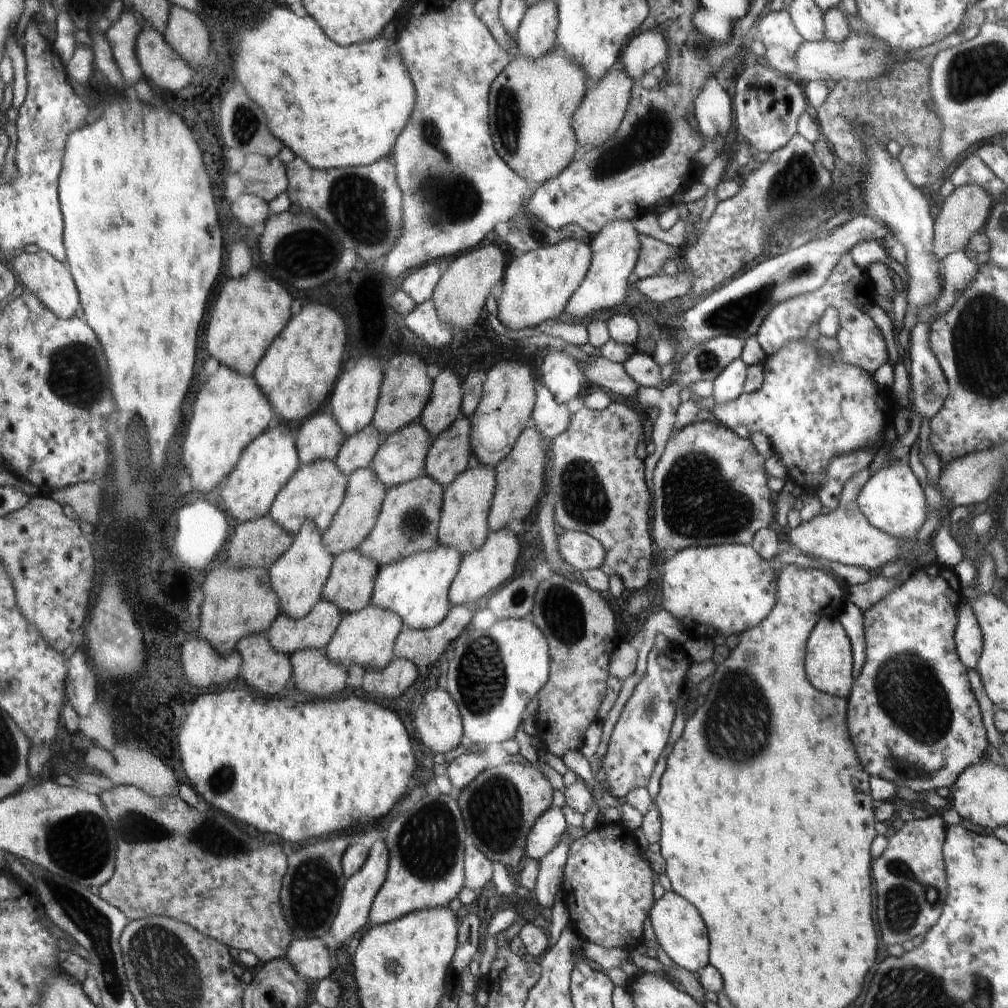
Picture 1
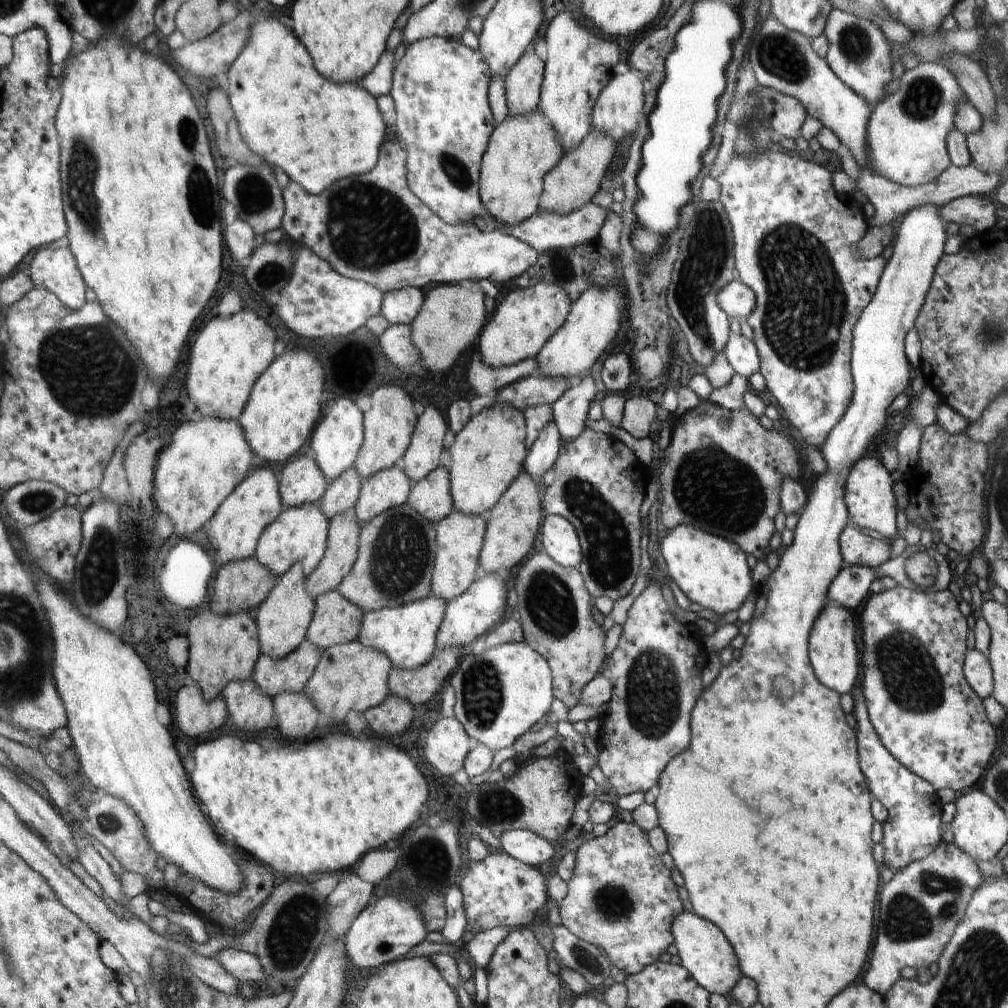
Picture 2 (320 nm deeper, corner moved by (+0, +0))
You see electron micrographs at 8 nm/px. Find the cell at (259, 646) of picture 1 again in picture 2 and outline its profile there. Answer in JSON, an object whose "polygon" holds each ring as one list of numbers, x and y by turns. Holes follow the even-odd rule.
{"polygon":[[252,677,244,682,231,681,221,696,226,702,234,730,256,734,274,726,273,698,258,690]]}

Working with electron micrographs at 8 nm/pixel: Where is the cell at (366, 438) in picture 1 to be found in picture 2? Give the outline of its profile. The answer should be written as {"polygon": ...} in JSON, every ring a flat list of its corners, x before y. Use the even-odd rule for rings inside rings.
{"polygon":[[355,466,342,472,328,484,328,489,319,506,332,522,336,514,352,512,355,509,361,488,361,477]]}

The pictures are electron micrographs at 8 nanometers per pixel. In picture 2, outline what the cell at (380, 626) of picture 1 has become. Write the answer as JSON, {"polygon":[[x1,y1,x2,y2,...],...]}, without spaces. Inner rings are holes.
{"polygon":[[360,640,340,642,322,650,315,672,303,689,304,694,318,706,322,716,342,726,351,710,363,714,384,702,389,694,387,681,391,669,392,662,384,652,364,646]]}

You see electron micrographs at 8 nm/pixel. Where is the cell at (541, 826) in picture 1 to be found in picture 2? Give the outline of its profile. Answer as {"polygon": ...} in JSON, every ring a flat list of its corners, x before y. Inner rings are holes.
{"polygon":[[508,830,499,838,505,854,528,866,540,866,555,855,554,844,530,830]]}

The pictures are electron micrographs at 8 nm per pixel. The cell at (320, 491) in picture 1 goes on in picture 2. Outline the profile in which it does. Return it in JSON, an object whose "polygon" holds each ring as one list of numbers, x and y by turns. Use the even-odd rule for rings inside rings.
{"polygon":[[316,502,286,507,261,535,257,551,253,556,256,556,262,564,266,564,266,568,272,570,276,577,285,574,294,562,302,564,302,569,308,577,316,570,316,566,321,565,328,549,330,523,326,512,322,512,322,508]]}

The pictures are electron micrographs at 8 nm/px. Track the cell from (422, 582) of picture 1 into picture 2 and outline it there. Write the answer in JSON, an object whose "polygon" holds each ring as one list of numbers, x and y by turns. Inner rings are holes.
{"polygon":[[431,595,426,600,406,602,402,606,370,610,363,614,362,628,357,640,364,646,384,652,390,658,392,666,416,670,429,662,435,654,438,630,444,619,446,604,440,596]]}

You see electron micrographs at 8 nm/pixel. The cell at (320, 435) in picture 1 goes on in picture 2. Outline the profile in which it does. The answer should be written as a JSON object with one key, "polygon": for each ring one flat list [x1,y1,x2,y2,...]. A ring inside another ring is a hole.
{"polygon":[[310,452,294,458,288,466,280,468,281,498,284,508,300,504,319,504,328,489,326,476]]}

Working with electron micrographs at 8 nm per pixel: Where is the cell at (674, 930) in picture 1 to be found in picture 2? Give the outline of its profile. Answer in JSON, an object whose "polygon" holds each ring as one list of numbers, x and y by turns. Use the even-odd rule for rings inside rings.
{"polygon":[[683,910,674,918,671,927,674,944,678,949,681,966,702,986,709,994,720,994,730,999,730,995,737,987,740,976,743,976,738,968,736,954,732,952,732,946,724,938,724,934,710,922,702,920,693,912]]}

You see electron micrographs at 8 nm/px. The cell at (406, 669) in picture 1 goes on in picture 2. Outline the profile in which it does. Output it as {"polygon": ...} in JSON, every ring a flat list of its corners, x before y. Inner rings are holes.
{"polygon":[[388,694,382,704,368,708,363,714,370,730,385,737,409,730,414,719,413,709,406,698]]}

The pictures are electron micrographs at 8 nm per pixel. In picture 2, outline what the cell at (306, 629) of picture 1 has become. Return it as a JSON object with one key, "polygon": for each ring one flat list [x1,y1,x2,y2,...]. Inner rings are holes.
{"polygon":[[307,636,294,653,284,658,270,658,261,654,253,680,262,694,273,698,280,692,300,692,314,674,322,650]]}

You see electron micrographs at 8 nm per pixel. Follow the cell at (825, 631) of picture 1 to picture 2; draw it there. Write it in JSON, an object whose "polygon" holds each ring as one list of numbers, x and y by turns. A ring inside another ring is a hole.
{"polygon":[[827,602,818,614,810,636,807,638,808,643,808,661,818,680,826,686,832,688,840,694,850,694,856,688,856,682,860,677,860,656,856,648,856,620,848,608]]}

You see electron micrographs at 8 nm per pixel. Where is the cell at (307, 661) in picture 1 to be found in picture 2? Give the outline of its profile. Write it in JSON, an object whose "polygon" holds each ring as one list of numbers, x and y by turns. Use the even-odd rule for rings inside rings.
{"polygon":[[280,692,273,697,274,712,278,714,278,730,288,740,308,738,318,722,318,706,300,692]]}

